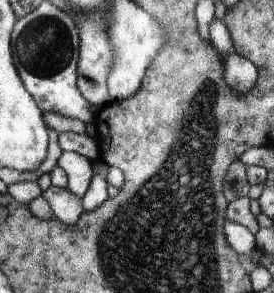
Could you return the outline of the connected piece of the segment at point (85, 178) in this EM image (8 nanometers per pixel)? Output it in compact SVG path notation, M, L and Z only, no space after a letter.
M62 151L57 166L64 170L66 176L65 188L78 199L81 199L86 193L93 176L92 162L71 151Z

